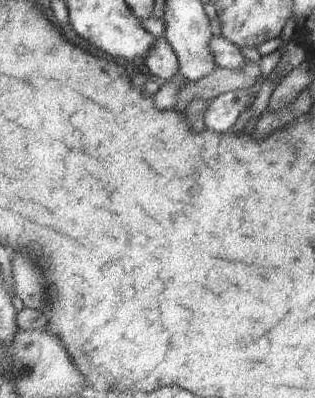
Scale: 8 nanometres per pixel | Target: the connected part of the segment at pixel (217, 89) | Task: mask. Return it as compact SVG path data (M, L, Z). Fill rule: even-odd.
M249 61L240 70L218 67L212 74L199 81L184 79L184 82L181 82L179 100L187 104L199 98L213 100L224 93L256 86L260 76L262 76L262 68L259 62Z

